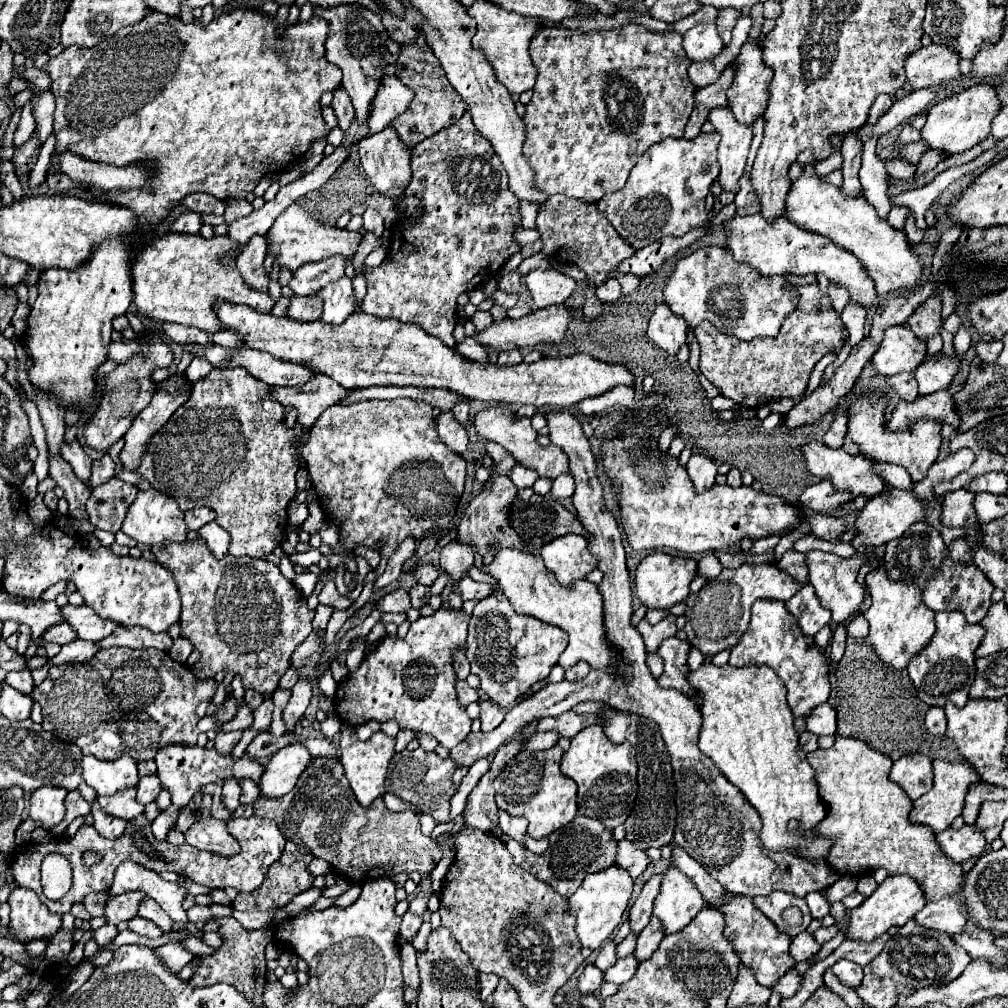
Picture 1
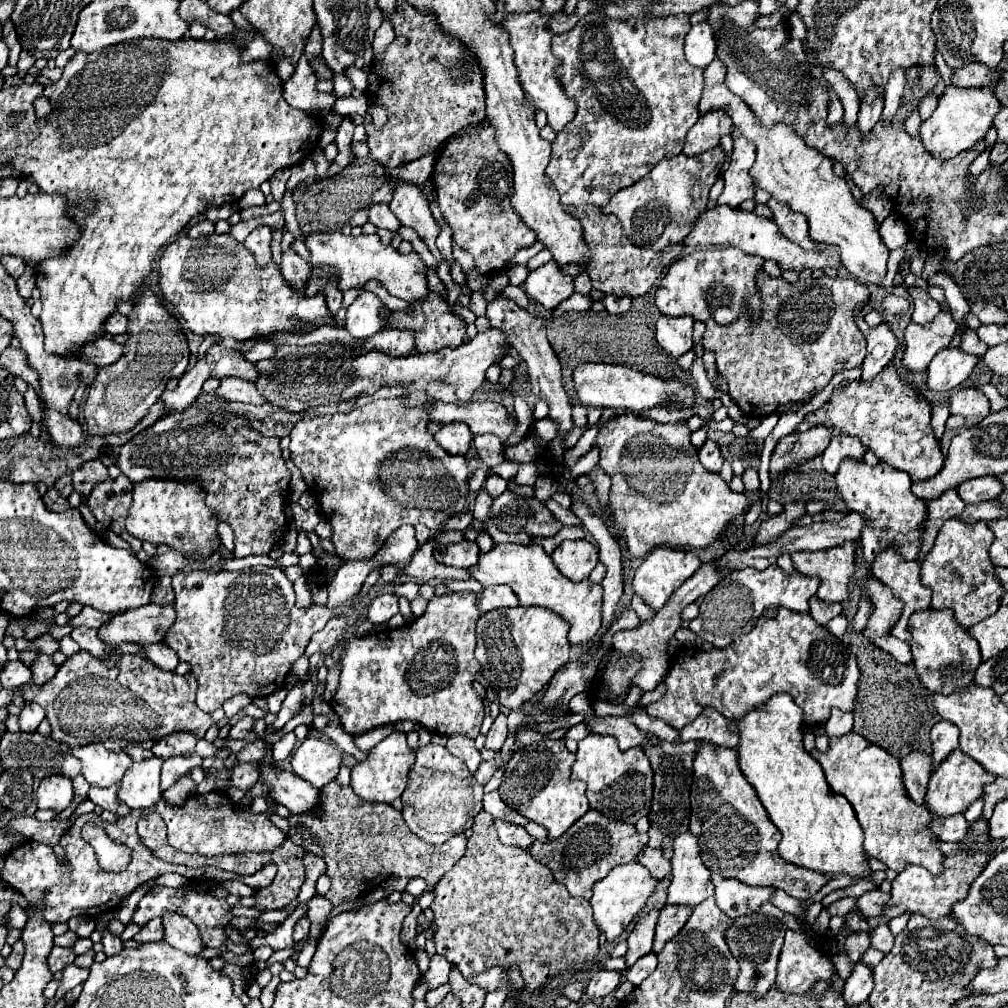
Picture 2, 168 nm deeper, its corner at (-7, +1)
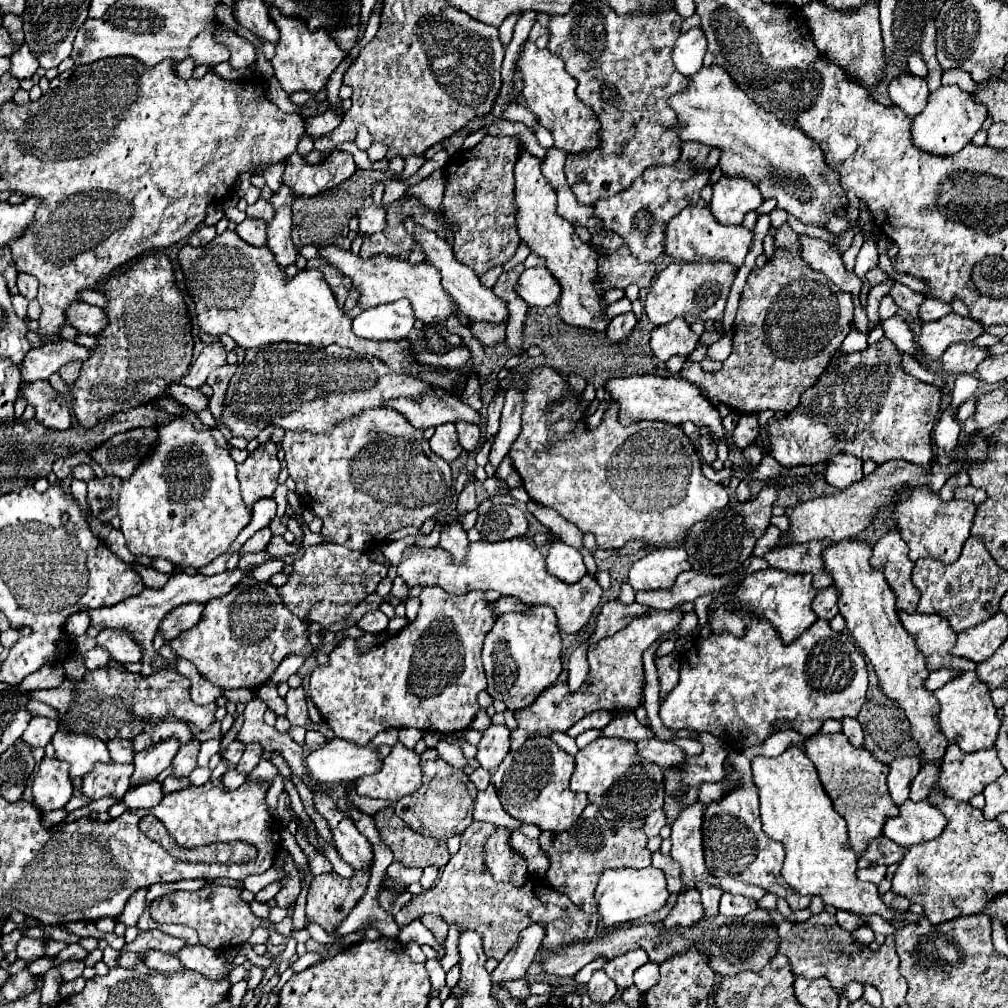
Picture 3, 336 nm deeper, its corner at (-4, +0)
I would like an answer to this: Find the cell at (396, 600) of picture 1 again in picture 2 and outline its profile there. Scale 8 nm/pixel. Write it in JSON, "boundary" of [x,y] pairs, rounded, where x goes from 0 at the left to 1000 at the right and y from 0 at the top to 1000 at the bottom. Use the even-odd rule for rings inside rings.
{"boundary":[[[382,588],[382,590],[376,590],[370,594],[368,602],[366,602],[366,608],[364,608],[364,614],[372,620],[376,618],[382,618],[386,616],[392,608],[396,608],[396,600],[394,600],[394,590],[390,588]]]}

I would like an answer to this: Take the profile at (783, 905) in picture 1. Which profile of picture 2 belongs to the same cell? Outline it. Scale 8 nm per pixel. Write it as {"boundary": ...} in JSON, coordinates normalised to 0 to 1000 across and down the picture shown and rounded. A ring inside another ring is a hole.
{"boundary":[[[711,868],[709,876],[709,894],[713,902],[725,912],[749,904],[755,896],[763,894],[767,880],[743,880],[731,872],[719,872]]]}

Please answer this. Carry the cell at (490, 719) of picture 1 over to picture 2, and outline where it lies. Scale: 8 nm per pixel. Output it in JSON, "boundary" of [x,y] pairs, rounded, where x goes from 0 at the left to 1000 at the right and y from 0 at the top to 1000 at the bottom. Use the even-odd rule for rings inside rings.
{"boundary":[[[497,707],[497,709],[489,715],[489,719],[487,719],[485,727],[483,727],[481,741],[483,741],[483,743],[489,743],[489,745],[497,745],[501,733],[503,733],[503,709]]]}

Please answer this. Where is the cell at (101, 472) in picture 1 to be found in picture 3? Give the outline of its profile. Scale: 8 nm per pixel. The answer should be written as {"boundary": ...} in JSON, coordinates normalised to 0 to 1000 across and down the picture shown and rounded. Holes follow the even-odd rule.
{"boundary":[[[77,460],[71,464],[71,474],[75,476],[83,476],[83,478],[89,478],[93,474],[93,466],[87,462],[87,460]]]}

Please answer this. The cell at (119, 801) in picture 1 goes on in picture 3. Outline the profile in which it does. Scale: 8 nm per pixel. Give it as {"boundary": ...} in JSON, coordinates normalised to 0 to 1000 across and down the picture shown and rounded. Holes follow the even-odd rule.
{"boundary":[[[163,734],[159,738],[153,738],[151,742],[145,742],[133,750],[133,768],[129,770],[129,776],[135,778],[147,778],[157,772],[161,764],[165,764],[171,756],[171,750],[177,746],[179,738],[177,734]]]}

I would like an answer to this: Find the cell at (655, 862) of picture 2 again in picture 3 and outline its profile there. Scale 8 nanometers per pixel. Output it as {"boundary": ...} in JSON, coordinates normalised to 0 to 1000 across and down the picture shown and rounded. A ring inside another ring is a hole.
{"boundary":[[[649,845],[649,847],[647,847],[647,859],[655,861],[655,863],[661,867],[663,883],[675,887],[675,857],[671,857],[671,855],[667,853],[667,849]]]}

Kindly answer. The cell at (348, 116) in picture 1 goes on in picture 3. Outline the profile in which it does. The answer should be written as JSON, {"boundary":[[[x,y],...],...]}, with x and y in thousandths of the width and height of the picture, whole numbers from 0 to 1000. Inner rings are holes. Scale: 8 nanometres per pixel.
{"boundary":[[[329,149],[325,159],[317,163],[300,163],[300,155],[292,151],[284,161],[282,183],[290,187],[294,194],[312,194],[327,188],[347,177],[353,171],[353,163],[347,151]]]}

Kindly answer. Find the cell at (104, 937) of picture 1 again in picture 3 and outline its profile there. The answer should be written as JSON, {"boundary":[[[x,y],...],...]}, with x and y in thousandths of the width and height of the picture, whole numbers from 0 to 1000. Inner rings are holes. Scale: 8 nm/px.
{"boundary":[[[150,942],[143,947],[144,956],[149,960],[161,964],[181,964],[184,960],[175,948],[169,948],[156,942]]]}

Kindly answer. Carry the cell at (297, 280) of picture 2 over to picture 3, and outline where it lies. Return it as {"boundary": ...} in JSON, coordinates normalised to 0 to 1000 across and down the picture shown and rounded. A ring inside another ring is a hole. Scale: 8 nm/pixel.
{"boundary":[[[286,204],[276,206],[270,220],[266,220],[264,232],[266,232],[266,246],[272,250],[274,260],[280,268],[284,268],[288,262],[292,262],[296,250],[288,236],[288,224],[290,224],[290,210]]]}

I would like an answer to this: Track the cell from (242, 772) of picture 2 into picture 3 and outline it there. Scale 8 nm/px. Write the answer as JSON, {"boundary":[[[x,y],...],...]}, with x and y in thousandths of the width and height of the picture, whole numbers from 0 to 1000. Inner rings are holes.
{"boundary":[[[246,738],[242,750],[234,758],[234,764],[242,766],[242,768],[248,768],[254,762],[254,758],[258,756],[258,752],[260,752],[260,742],[256,738]]]}

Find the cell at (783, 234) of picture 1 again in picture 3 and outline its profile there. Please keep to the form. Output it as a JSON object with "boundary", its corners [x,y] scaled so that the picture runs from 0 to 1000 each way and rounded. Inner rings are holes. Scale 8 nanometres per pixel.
{"boundary":[[[696,200],[688,204],[681,204],[673,214],[669,214],[663,220],[661,226],[661,252],[679,258],[679,260],[694,260],[694,258],[722,258],[730,264],[736,264],[738,254],[744,250],[748,240],[748,232],[736,224],[726,222],[718,224],[714,222],[702,204],[696,204]]]}

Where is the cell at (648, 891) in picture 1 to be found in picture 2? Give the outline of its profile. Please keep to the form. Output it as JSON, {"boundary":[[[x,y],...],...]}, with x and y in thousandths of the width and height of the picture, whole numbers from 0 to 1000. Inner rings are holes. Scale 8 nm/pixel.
{"boundary":[[[646,904],[640,910],[636,910],[630,918],[630,922],[624,926],[622,936],[624,941],[620,945],[620,955],[622,961],[630,957],[630,953],[638,947],[644,947],[648,943],[648,930],[650,930],[650,918],[652,918],[654,904]]]}

